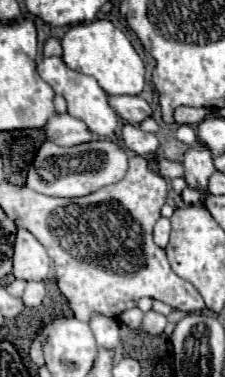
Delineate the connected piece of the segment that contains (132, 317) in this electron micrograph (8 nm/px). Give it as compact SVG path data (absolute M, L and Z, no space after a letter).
M132 308L132 310L126 310L126 312L120 314L120 320L128 328L140 328L142 326L142 318L144 318L144 312L140 308Z

